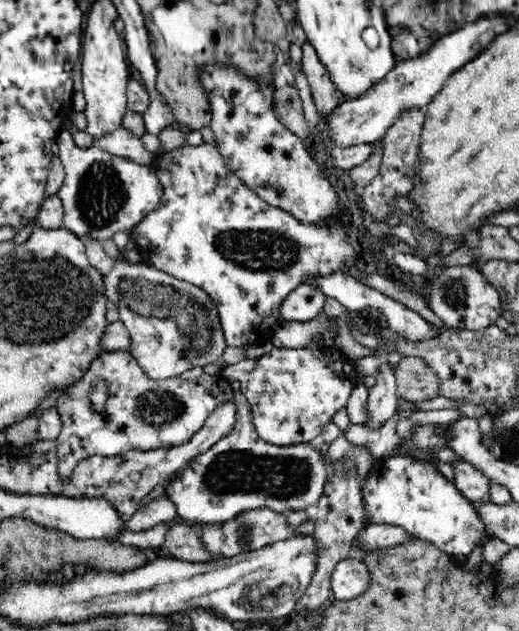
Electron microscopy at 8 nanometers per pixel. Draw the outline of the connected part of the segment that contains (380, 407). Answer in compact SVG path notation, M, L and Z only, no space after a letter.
M383 361L375 371L377 382L371 387L368 397L368 414L372 427L380 427L395 412L399 411L401 398L397 388L395 368Z

